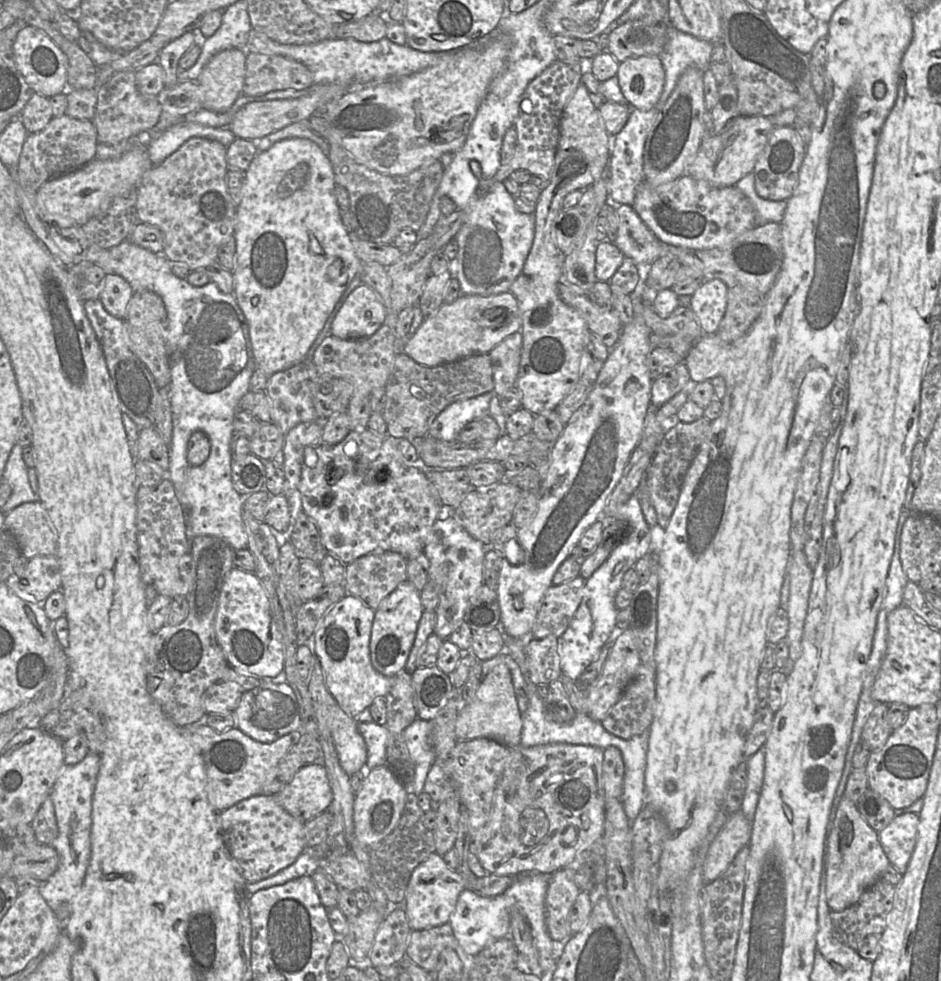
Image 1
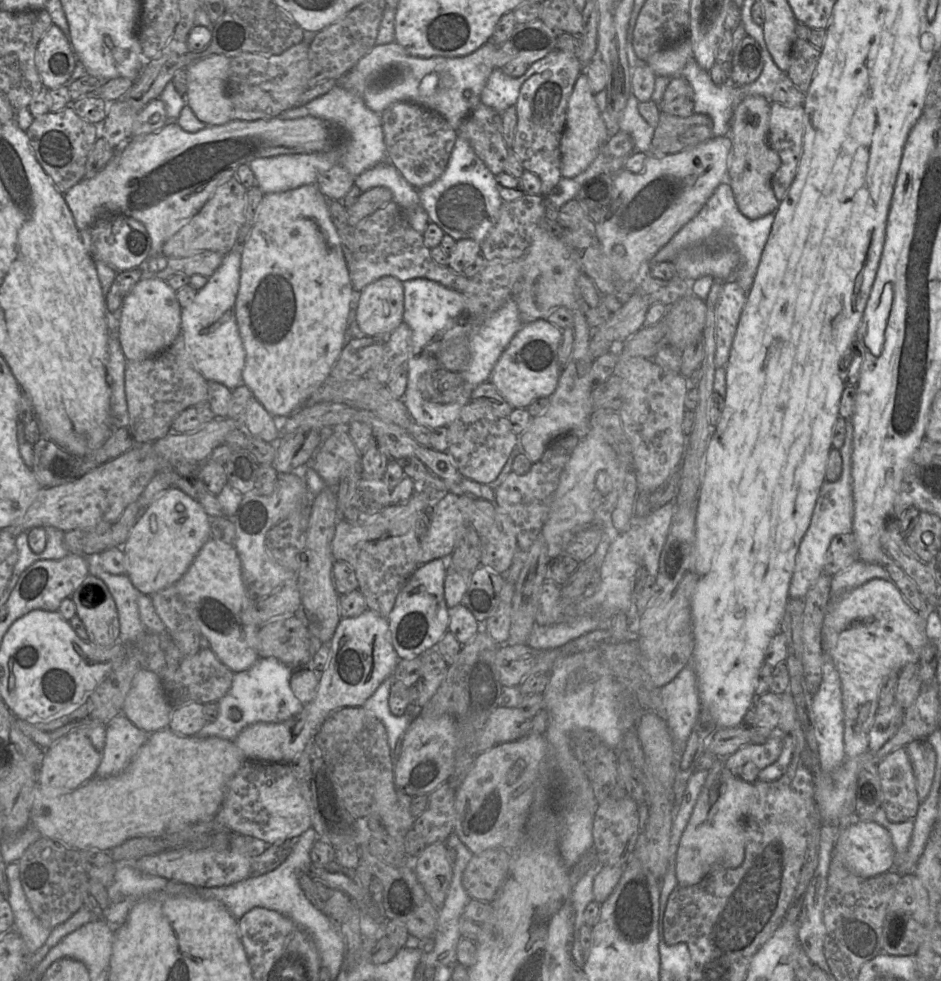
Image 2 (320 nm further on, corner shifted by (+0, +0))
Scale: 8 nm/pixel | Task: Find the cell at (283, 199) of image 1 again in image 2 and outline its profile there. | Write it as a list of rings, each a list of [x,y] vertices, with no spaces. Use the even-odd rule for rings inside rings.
[[[307,184],[284,192],[264,194],[256,211],[256,220],[251,234],[242,244],[240,285],[235,303],[236,324],[245,350],[242,382],[251,390],[264,409],[278,421],[287,418],[306,404],[311,395],[328,381],[331,370],[345,346],[345,333],[354,288],[342,252],[340,237],[331,220],[327,203],[328,199],[316,184]]]

